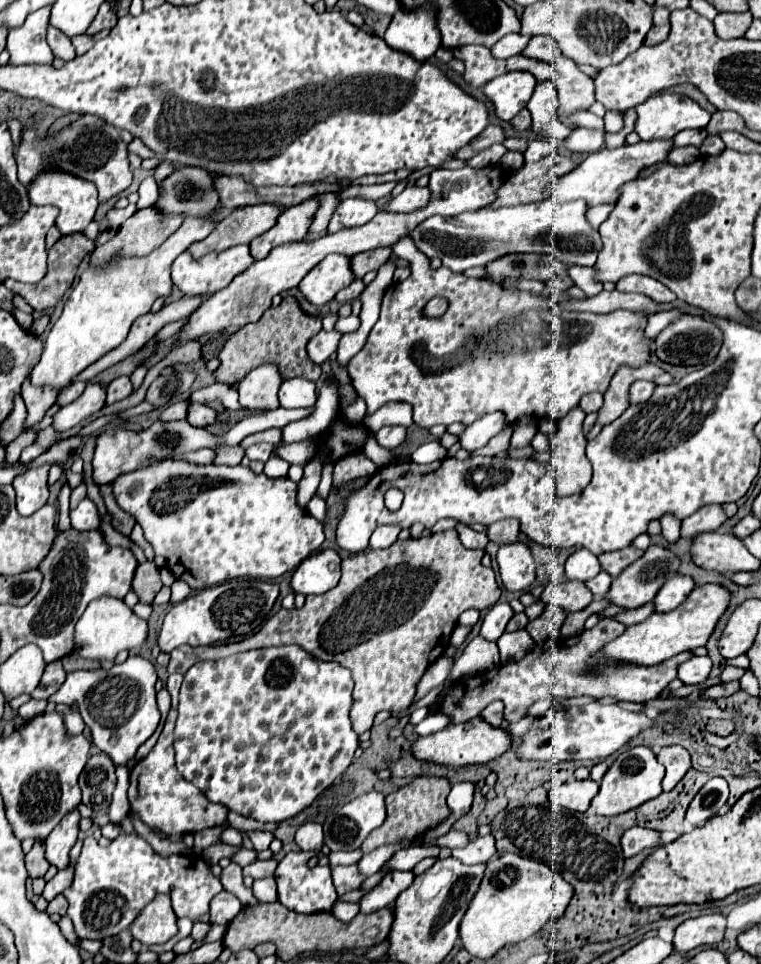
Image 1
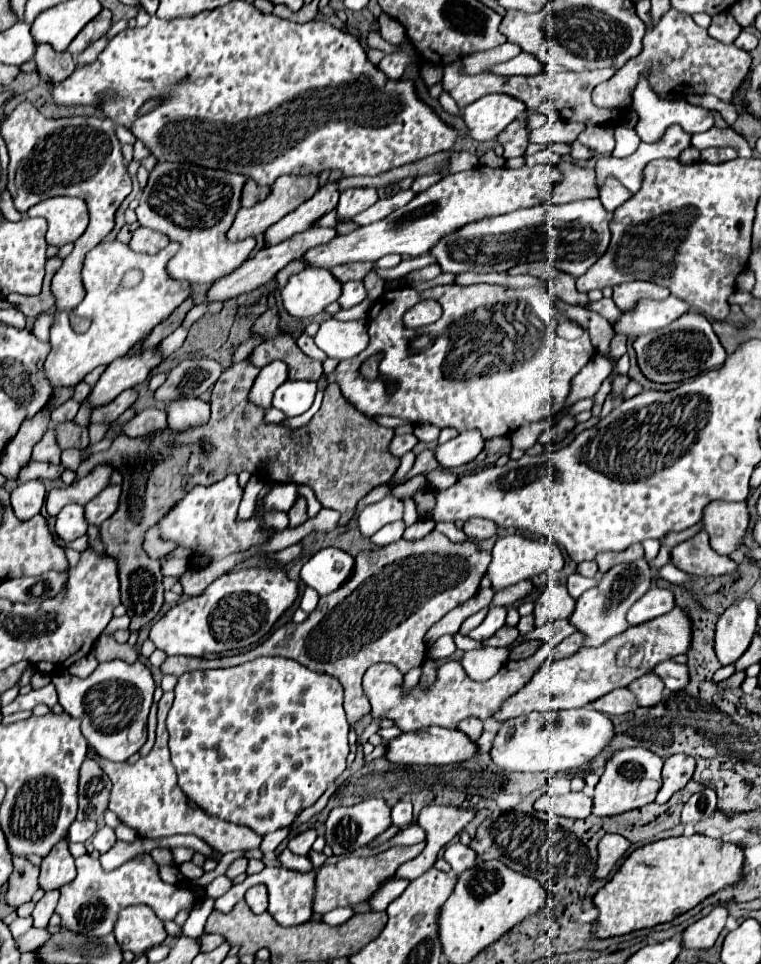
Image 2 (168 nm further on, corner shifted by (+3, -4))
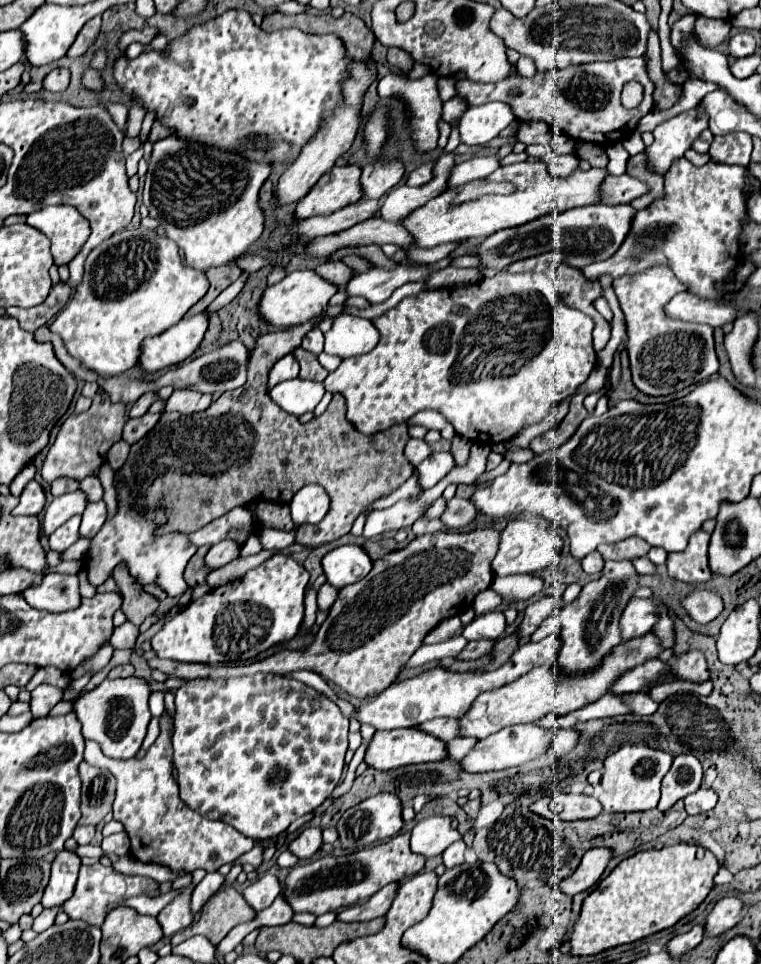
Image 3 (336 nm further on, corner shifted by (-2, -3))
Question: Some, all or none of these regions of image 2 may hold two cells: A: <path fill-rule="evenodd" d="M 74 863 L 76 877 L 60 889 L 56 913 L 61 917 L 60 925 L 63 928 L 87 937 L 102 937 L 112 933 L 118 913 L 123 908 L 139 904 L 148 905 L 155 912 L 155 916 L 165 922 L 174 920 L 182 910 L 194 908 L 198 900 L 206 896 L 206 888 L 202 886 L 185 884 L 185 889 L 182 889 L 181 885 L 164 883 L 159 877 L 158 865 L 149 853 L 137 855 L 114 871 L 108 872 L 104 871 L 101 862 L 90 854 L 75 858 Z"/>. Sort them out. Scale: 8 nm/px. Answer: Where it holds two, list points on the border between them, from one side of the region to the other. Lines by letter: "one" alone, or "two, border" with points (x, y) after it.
A: one

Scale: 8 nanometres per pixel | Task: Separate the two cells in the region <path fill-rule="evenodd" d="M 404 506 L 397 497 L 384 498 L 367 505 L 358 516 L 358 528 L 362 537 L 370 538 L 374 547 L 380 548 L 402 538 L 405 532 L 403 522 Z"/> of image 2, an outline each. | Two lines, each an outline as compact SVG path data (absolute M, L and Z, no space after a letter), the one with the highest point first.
M397 497L384 498L377 503L367 505L358 516L358 528L362 537L371 538L384 525L403 519L404 506Z
M401 519L397 522L384 525L380 531L377 531L375 535L372 535L370 538L370 543L373 543L376 548L390 545L390 543L394 543L402 538L405 528L405 522Z

